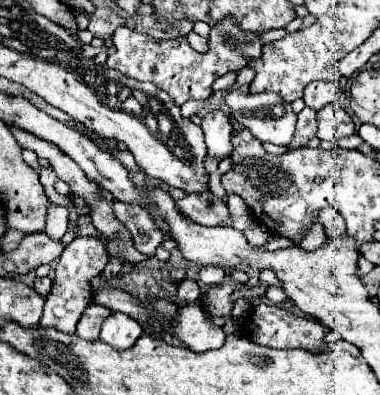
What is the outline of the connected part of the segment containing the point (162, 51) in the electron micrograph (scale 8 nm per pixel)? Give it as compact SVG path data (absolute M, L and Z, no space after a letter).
M222 21L216 25L216 29L210 31L210 51L208 53L196 53L186 37L178 37L172 41L154 41L142 33L136 33L128 27L120 27L114 33L114 53L108 55L106 67L116 69L128 77L134 77L138 81L150 81L158 89L164 89L176 99L176 105L184 105L190 99L204 101L208 99L208 93L212 93L212 83L216 77L228 73L228 71L238 71L248 65L250 59L260 57L260 37L252 42L247 42L248 33L240 33L232 21Z

